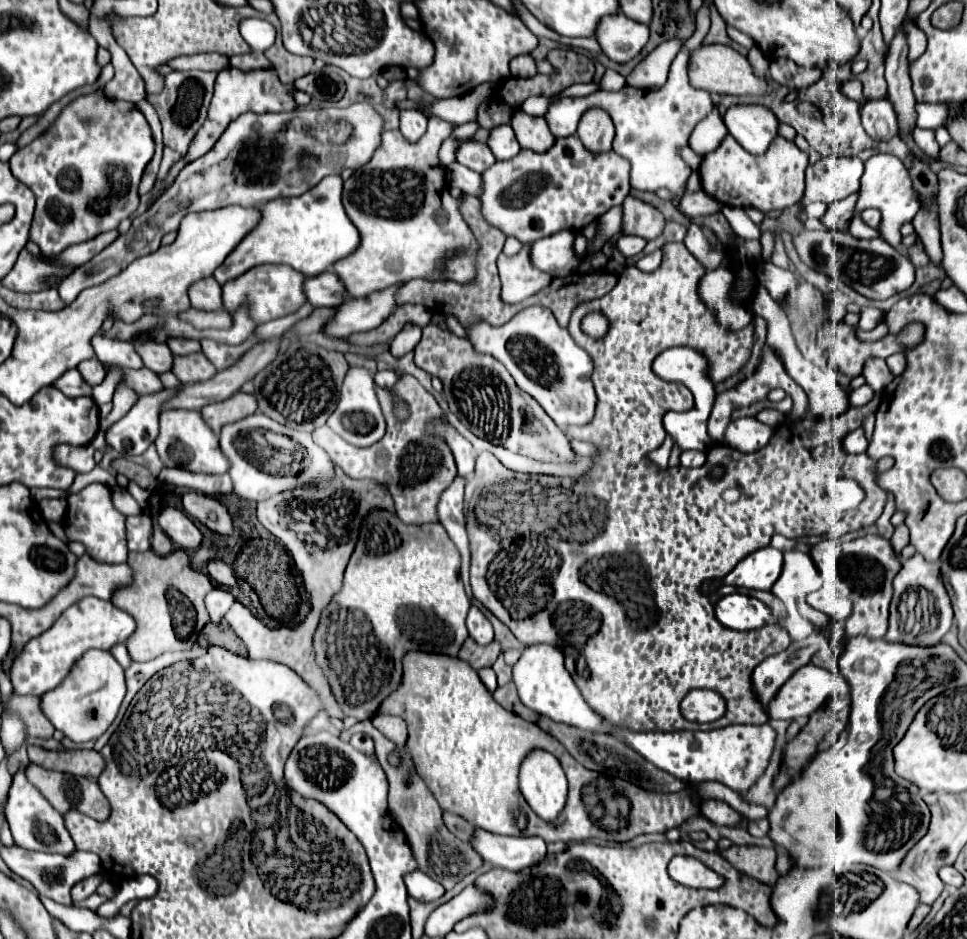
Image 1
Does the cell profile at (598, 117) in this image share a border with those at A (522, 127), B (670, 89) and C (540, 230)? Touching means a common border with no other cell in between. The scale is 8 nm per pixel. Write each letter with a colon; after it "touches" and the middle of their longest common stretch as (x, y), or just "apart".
A: apart
B: touches (607, 113)
C: touches (588, 149)

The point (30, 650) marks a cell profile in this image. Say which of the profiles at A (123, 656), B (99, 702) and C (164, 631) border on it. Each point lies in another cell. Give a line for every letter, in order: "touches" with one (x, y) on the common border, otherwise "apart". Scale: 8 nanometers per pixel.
A: touches (115, 644)
B: touches (72, 667)
C: touches (128, 614)

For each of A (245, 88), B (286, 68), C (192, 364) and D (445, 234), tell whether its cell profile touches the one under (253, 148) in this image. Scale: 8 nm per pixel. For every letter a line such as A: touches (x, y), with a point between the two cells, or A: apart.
A: touches (218, 139)
B: apart
C: apart
D: touches (372, 153)

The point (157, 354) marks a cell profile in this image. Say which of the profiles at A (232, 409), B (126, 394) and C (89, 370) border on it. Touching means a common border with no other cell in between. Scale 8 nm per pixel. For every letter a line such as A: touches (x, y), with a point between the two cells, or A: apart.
A: apart
B: apart
C: apart

